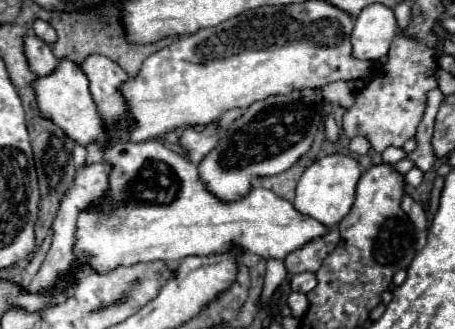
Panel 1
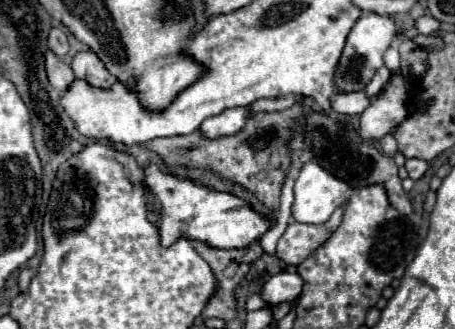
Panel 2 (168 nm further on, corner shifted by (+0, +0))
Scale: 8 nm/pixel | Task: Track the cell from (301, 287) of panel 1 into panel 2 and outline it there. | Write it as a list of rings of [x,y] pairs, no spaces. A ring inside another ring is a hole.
[[[281,270],[279,274],[271,276],[263,288],[261,288],[261,298],[267,302],[267,306],[277,306],[283,302],[291,302],[301,294],[303,280],[295,272]]]

